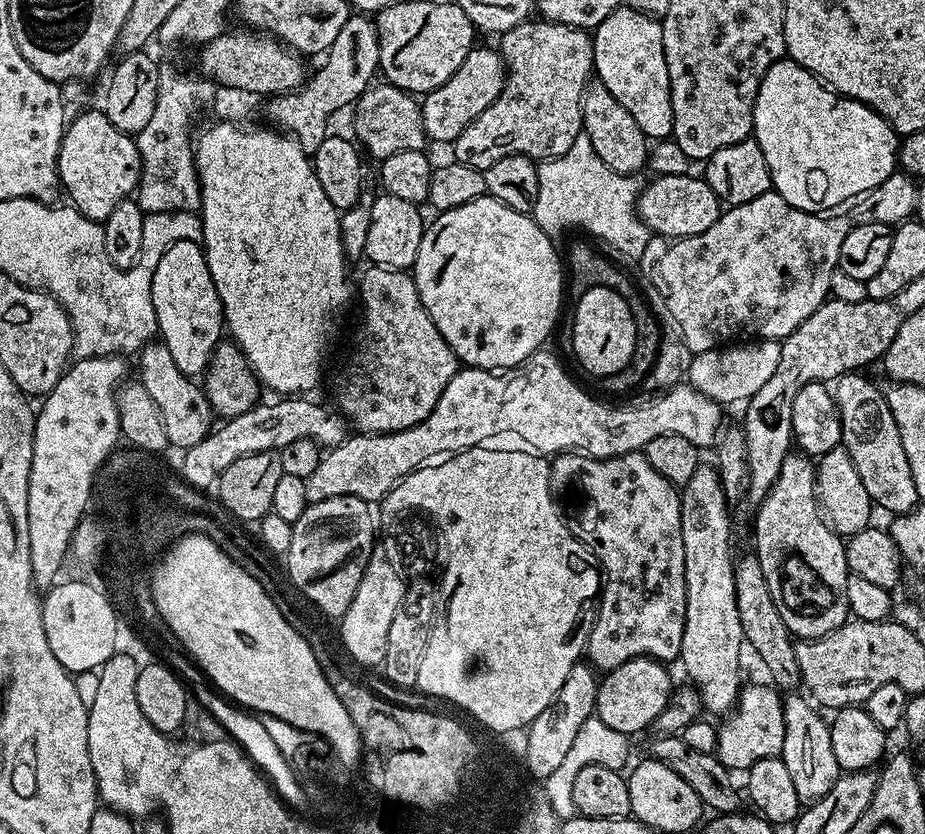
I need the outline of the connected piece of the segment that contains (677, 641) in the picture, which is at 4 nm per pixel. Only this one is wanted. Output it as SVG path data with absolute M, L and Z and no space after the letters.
M643 451L608 456L604 460L587 454L560 454L551 465L553 485L584 488L586 503L580 504L580 520L584 520L586 531L583 542L599 560L602 569L602 591L596 619L588 635L587 663L606 673L622 666L622 662L643 656L661 662L675 661L682 650L686 618L682 510L677 485L662 478L662 474L650 466Z

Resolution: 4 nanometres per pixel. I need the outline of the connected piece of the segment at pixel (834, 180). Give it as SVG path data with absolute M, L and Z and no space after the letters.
M790 58L775 60L760 79L752 136L762 146L774 191L790 206L817 214L831 213L886 182L897 171L902 143L875 110L837 94Z

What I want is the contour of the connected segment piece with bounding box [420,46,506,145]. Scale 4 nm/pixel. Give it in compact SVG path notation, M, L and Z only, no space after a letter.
M474 46L466 54L462 66L454 70L449 80L442 82L442 86L438 86L423 97L420 105L420 121L429 141L437 140L440 144L448 145L456 141L462 130L466 130L466 126L470 126L470 122L474 122L474 118L478 118L482 110L489 108L498 98L498 94L502 94L505 75L504 57L495 47Z

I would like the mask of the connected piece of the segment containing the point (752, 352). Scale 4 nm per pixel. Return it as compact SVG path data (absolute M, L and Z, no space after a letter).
M757 339L755 342L732 342L727 346L697 352L692 357L687 383L721 406L736 404L739 400L740 403L747 402L774 375L778 358L782 354L780 346L779 340Z

